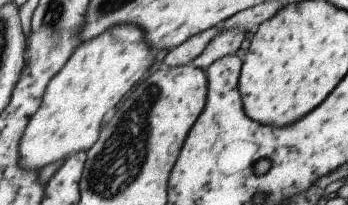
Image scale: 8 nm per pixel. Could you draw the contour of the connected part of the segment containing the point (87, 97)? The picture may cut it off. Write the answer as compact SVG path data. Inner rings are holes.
M115 24L105 32L97 34L95 38L83 40L79 43L61 70L51 77L45 87L39 108L29 117L23 136L19 138L19 166L23 170L39 170L47 164L61 162L75 152L89 150L100 134L103 114L117 104L117 100L143 76L143 72L151 66L155 58L153 48L147 46L143 40L143 28L135 24Z

